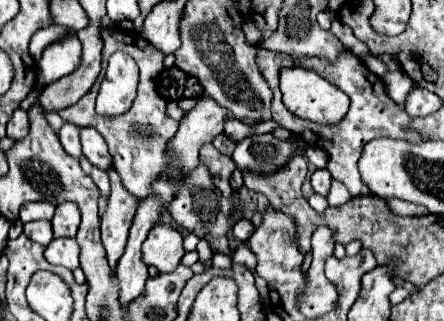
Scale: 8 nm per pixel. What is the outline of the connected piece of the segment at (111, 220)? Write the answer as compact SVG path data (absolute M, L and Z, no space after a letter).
M107 170L107 174L111 182L111 196L101 220L101 240L107 250L107 260L115 270L115 264L123 254L139 200L123 186L115 170Z

